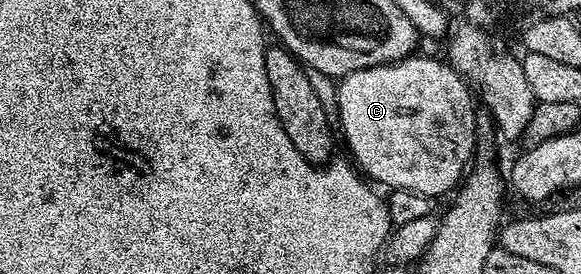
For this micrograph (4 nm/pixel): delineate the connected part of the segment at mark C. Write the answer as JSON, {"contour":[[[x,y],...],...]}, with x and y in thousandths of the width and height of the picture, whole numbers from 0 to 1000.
{"contour":[[[713,201],[678,237],[620,252],[585,285],[578,423],[587,427],[587,471],[616,588],[613,599],[637,664],[670,675],[671,693],[725,704],[744,726],[764,704],[778,708],[793,675],[824,529],[823,401],[814,398],[818,354],[807,299],[790,277],[778,237],[759,223]]]}

